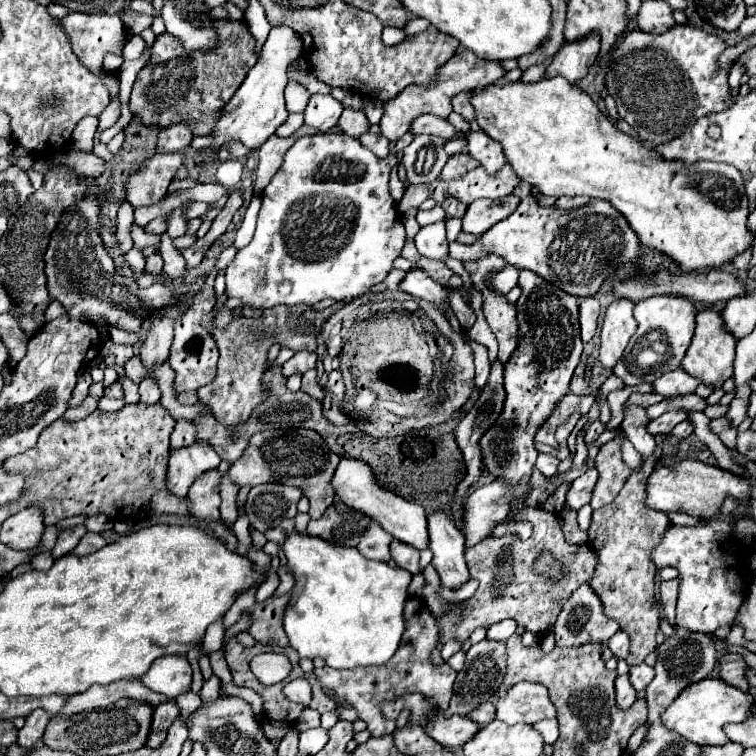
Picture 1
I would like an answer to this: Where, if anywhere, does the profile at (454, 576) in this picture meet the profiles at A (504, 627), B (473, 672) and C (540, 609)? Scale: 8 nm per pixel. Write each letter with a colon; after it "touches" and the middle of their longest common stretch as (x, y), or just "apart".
A: apart
B: apart
C: touches (466, 564)

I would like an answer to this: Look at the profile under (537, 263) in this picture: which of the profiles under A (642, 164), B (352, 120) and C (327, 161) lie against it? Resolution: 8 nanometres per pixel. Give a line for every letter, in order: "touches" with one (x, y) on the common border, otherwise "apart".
A: touches (621, 214)
B: apart
C: apart

